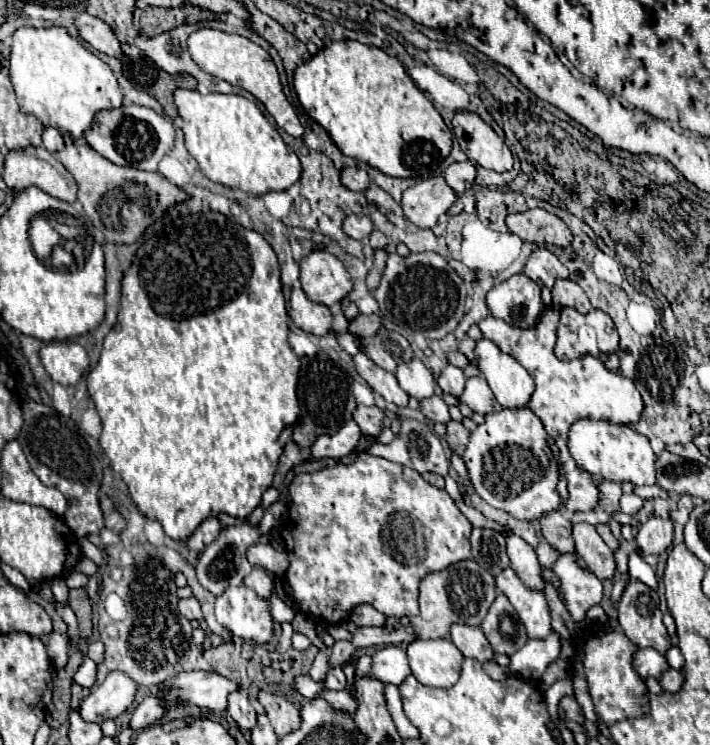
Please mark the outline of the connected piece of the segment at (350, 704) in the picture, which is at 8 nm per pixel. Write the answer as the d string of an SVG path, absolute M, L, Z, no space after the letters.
M340 690L340 692L322 692L322 698L326 698L334 710L346 710L354 714L358 710L358 700L350 694L350 690Z

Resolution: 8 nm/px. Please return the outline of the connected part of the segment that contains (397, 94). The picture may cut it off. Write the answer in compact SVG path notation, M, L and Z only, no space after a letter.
M336 40L294 70L294 90L304 110L330 134L344 156L364 160L396 178L428 178L452 150L452 132L434 104L416 88L404 66L376 46Z

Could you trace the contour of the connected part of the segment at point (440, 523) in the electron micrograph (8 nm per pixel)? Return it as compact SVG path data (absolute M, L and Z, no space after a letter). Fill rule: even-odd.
M360 452L354 460L354 464L350 466L344 466L344 464L336 464L332 468L324 468L320 472L312 472L312 474L298 474L294 476L292 484L290 484L290 504L288 504L288 514L290 514L290 536L292 536L292 542L286 542L286 550L288 550L288 556L290 556L290 566L284 574L286 582L290 584L292 588L292 594L294 594L294 600L300 604L302 612L310 618L310 620L322 620L322 622L330 622L330 624L336 624L336 622L344 622L348 616L350 616L350 610L358 604L370 604L374 606L378 612L386 614L386 616L396 616L396 618L402 618L402 616L416 616L418 614L418 586L420 586L420 580L430 572L430 568L420 560L418 552L416 552L416 546L414 546L414 522L418 520L424 530L428 532L426 540L432 540L434 548L436 548L436 556L444 556L444 562L440 568L448 566L448 564L454 564L454 562L460 562L460 560L466 560L470 558L470 530L472 530L472 524L466 520L466 516L456 508L454 500L448 496L446 490L440 490L432 484L428 484L416 470L408 468L408 466L402 466L402 464L396 464L396 462L390 462L386 458L378 458L378 456L370 456L366 452Z

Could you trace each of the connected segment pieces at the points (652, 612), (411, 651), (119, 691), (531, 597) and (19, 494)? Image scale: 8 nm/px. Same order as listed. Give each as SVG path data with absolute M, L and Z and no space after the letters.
M620 598L618 622L628 640L638 648L654 648L660 654L666 654L670 648L658 598Z
M442 638L442 640L414 640L408 646L408 660L410 660L412 676L420 684L432 686L432 688L450 688L460 678L460 666L464 662L464 656L450 640Z
M110 672L106 680L98 686L96 692L90 692L76 712L82 716L84 722L102 724L108 718L120 716L134 700L136 682L126 678L122 672Z
M510 566L496 576L496 588L506 594L518 612L522 624L526 626L528 638L546 638L550 634L550 610L542 590L528 588Z
M14 438L2 450L2 494L16 502L28 502L52 510L56 516L66 512L66 498L60 490L44 486L30 470L20 442Z

